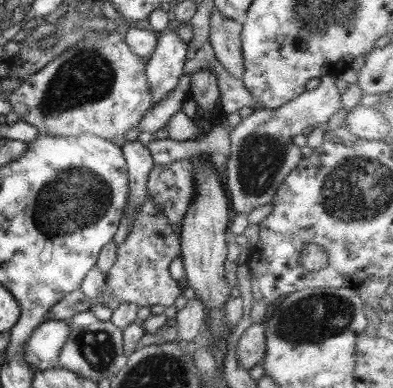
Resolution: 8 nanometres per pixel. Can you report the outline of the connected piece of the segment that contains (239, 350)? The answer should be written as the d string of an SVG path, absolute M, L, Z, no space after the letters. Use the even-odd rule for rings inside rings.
M252 322L236 342L235 354L238 363L247 370L255 364L262 364L266 351L265 327L264 322Z

